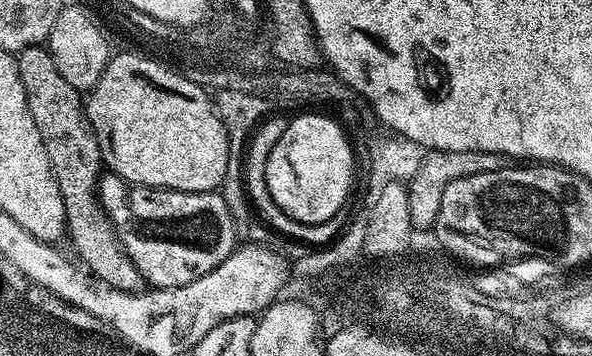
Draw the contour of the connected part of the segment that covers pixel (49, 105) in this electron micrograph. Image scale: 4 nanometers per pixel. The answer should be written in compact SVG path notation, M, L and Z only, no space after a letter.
M43 45L18 52L17 62L19 76L25 85L29 113L33 113L33 121L39 127L65 205L66 238L71 239L78 262L101 281L113 285L113 289L121 289L125 293L144 290L142 273L127 256L127 250L115 234L110 215L99 202L99 180L105 164L95 133L85 118L84 96L73 89L61 73L57 73L57 65L53 65L53 57L45 53Z

